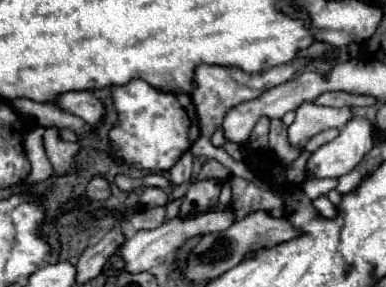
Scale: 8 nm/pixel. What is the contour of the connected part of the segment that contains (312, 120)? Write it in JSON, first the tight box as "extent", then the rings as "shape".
{"extent":[288,103,350,149],"shape":[[[302,103],[302,107],[296,109],[296,121],[288,127],[290,145],[302,149],[310,137],[328,129],[342,129],[350,119],[350,107],[334,109],[314,103]]]}

